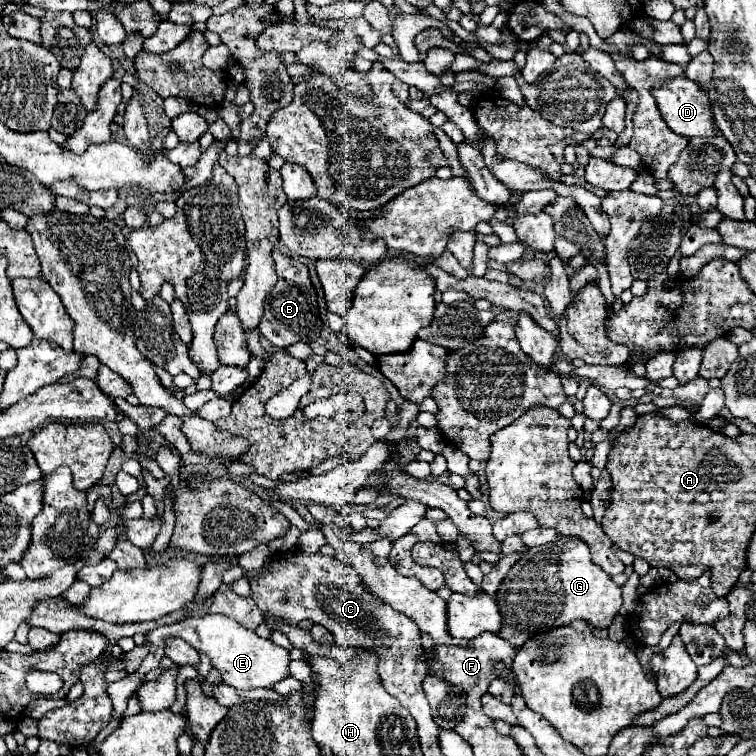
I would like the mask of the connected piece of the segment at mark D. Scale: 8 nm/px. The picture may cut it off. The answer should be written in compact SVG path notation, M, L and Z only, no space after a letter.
M676 76L670 78L666 82L658 82L652 88L652 96L658 104L658 110L664 118L664 122L668 124L668 128L680 136L686 138L694 138L694 136L716 136L716 124L712 118L712 110L710 110L710 102L704 90L700 90L700 86L692 80L688 80L686 76Z

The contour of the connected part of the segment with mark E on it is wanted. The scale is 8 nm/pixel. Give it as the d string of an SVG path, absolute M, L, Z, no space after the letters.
M206 614L198 620L184 620L184 622L176 622L176 624L170 624L170 626L160 626L160 628L156 628L148 634L150 652L144 658L144 662L140 664L140 668L136 670L136 674L132 674L128 678L122 678L122 680L118 680L118 682L114 682L106 688L108 694L116 694L116 700L112 700L112 704L114 704L114 710L116 710L118 716L122 716L122 712L126 710L126 702L128 702L130 694L142 684L142 676L160 666L160 658L164 656L164 640L168 636L178 636L178 638L186 640L190 646L194 646L198 652L206 652L212 660L212 666L220 670L224 684L234 686L238 690L274 688L276 682L290 676L290 672L288 672L290 656L284 648L276 646L270 640L264 640L264 638L256 636L256 632L250 632L250 630L242 628L236 620L230 620L222 614Z

